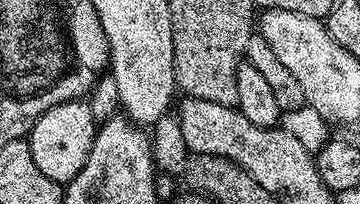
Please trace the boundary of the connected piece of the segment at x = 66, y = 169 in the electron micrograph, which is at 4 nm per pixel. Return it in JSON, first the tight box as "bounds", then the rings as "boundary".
{"bounds":[28,99,96,185],"boundary":[[[85,99],[69,100],[60,106],[52,106],[36,121],[28,133],[32,158],[40,171],[52,178],[52,182],[67,185],[71,176],[80,174],[86,165],[86,153],[94,140],[96,125],[92,118],[92,110]]]}

